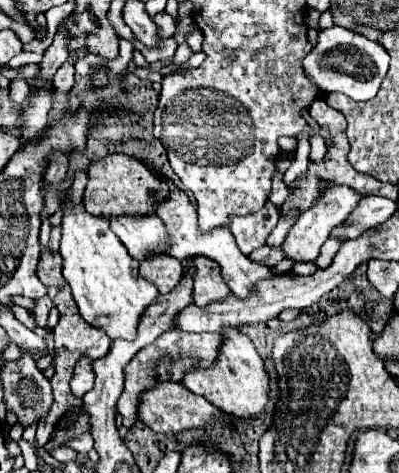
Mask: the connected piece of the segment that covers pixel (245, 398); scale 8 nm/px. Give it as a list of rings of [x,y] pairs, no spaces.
[[[237,328],[223,330],[223,344],[219,346],[217,362],[211,368],[191,368],[183,376],[183,384],[203,398],[207,398],[217,408],[241,416],[241,418],[257,418],[263,412],[269,396],[269,376],[265,372],[265,364],[259,358],[253,342],[241,334]]]

